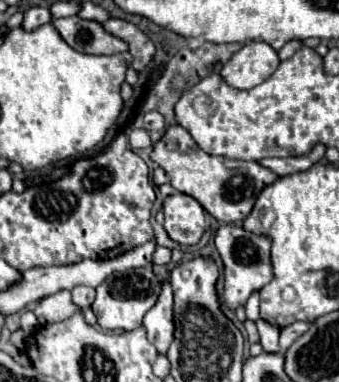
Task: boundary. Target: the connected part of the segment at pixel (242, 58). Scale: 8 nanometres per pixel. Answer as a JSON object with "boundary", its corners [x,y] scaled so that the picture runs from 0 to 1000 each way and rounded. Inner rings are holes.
{"boundary":[[[723,113],[652,181],[652,202],[693,233],[746,233],[823,170],[817,134],[788,113]]]}

